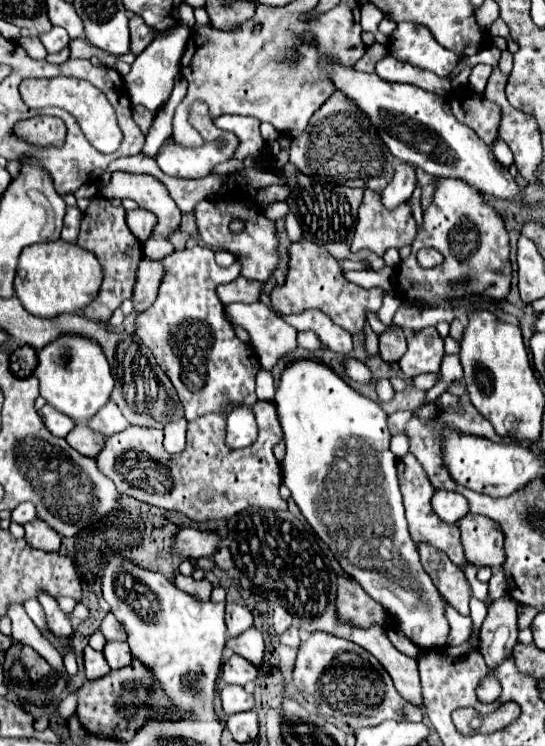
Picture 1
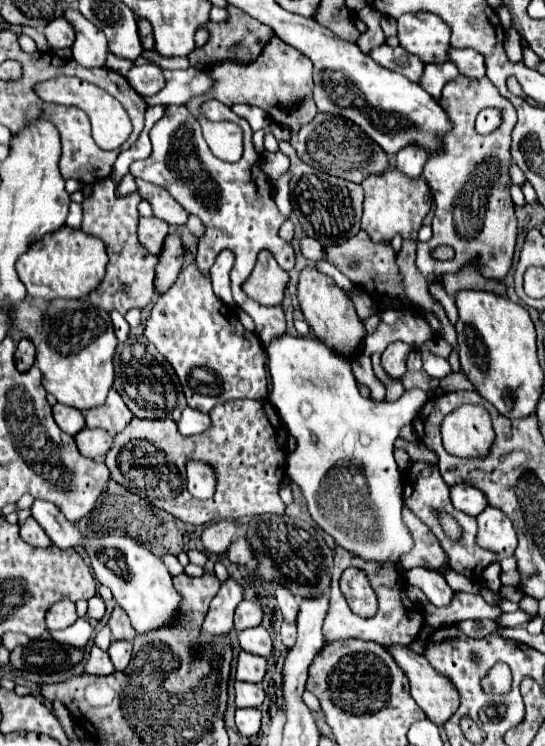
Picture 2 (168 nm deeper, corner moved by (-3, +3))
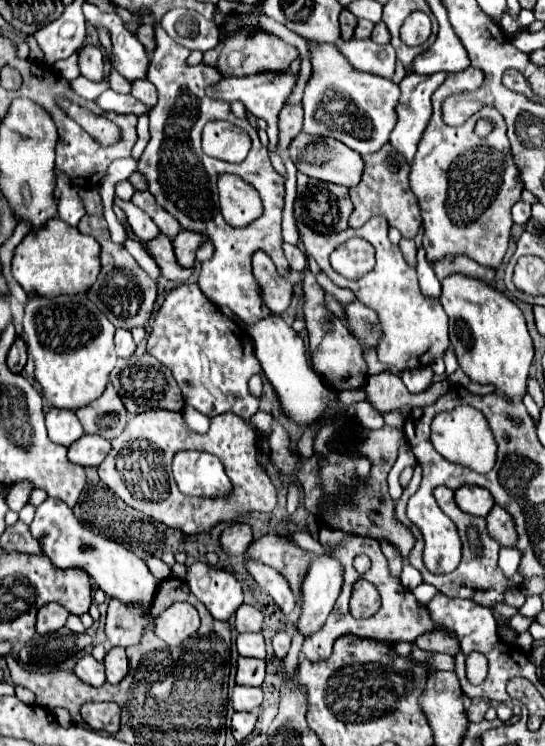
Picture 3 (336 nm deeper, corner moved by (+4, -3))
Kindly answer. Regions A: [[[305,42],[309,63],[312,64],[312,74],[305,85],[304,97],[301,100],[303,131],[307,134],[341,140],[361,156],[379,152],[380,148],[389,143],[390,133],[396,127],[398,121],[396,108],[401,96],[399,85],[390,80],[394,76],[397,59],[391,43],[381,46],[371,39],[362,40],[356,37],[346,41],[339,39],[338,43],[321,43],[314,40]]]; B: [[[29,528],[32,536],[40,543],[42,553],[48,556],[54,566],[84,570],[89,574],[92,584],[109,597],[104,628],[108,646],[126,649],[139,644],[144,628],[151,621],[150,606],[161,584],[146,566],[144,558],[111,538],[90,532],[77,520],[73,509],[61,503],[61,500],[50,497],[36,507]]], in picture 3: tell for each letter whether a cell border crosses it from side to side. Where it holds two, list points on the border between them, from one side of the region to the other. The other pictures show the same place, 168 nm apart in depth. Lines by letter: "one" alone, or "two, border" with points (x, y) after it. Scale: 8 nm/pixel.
A: two, border (337, 43), (337, 47), (356, 67), (389, 79)
B: two, border (109, 599), (117, 598), (129, 605), (149, 607)

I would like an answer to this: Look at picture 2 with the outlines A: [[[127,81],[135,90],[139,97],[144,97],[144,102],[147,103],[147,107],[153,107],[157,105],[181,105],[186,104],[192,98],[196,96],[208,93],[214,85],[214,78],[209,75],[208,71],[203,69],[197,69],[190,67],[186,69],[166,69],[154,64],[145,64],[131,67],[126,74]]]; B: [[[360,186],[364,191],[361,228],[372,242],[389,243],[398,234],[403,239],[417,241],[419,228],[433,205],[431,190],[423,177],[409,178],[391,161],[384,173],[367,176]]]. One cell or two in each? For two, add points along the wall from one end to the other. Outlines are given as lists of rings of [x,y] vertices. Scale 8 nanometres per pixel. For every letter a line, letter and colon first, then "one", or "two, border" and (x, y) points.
A: two, border (162, 69), (160, 71), (164, 79), (163, 87), (156, 93), (144, 97)
B: one

